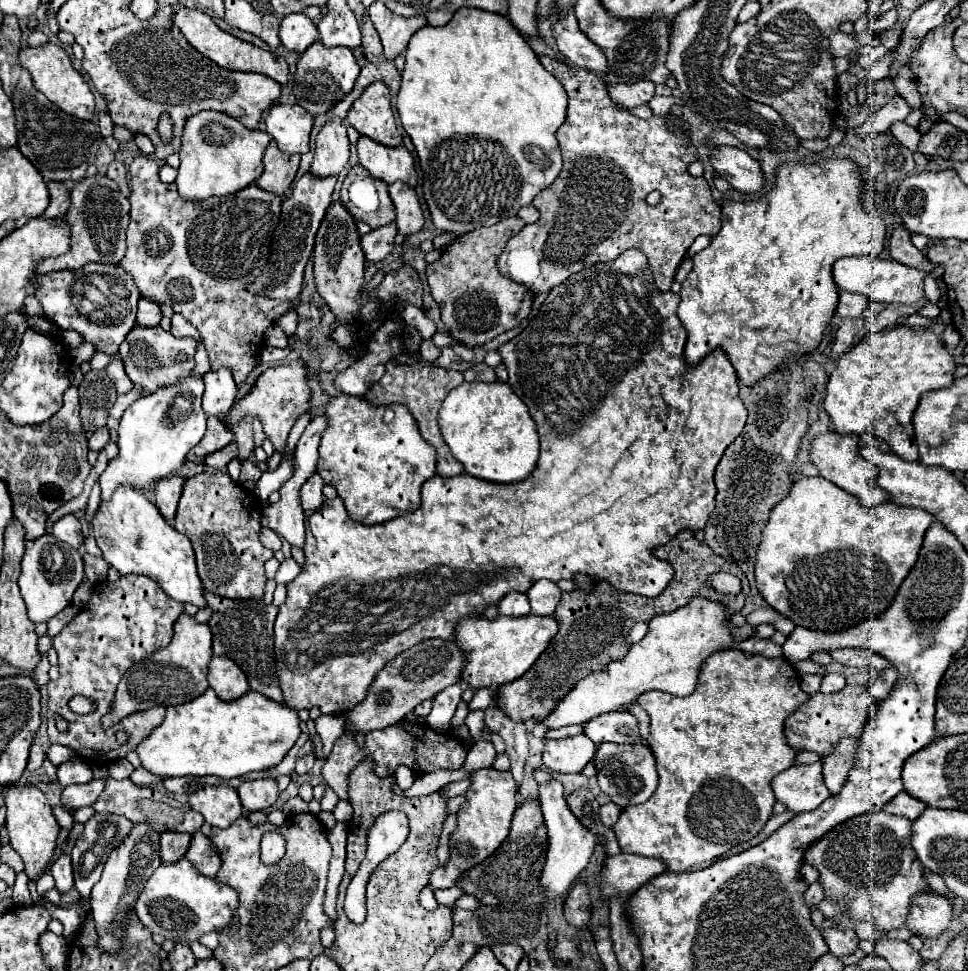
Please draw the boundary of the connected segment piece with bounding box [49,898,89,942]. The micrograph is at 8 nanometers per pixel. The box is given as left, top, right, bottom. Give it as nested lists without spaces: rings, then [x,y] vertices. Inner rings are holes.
[[[79,898],[79,900],[77,900],[75,904],[71,904],[71,906],[53,906],[53,904],[49,902],[49,908],[51,908],[53,918],[61,920],[61,924],[65,926],[65,932],[63,932],[65,940],[71,942],[75,930],[81,926],[81,914],[83,914],[83,912],[89,912],[89,900],[81,900],[81,898]]]

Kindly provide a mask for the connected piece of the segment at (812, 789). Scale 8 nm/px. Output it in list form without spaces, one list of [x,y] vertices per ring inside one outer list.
[[[821,762],[797,764],[773,778],[773,792],[793,812],[815,810],[823,800],[831,796],[823,782]]]

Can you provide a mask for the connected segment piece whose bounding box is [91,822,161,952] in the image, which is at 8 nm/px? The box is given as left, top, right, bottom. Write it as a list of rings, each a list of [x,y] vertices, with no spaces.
[[[145,822],[135,824],[133,830],[131,830],[131,834],[123,840],[123,844],[119,844],[109,854],[109,858],[107,858],[107,862],[103,866],[101,880],[95,884],[95,888],[91,892],[91,914],[95,918],[97,932],[99,932],[99,946],[103,950],[111,952],[111,950],[119,950],[121,948],[121,940],[115,938],[109,932],[109,930],[113,930],[113,920],[117,918],[117,924],[123,930],[127,908],[135,906],[135,900],[137,900],[139,892],[143,890],[143,884],[159,868],[159,864],[161,864],[161,856],[159,856],[159,832],[155,832]]]

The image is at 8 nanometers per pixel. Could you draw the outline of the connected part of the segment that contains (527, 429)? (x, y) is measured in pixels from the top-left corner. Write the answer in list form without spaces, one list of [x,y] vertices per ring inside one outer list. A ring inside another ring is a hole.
[[[463,382],[459,388],[453,388],[439,408],[439,428],[453,458],[463,464],[469,476],[495,482],[495,484],[507,484],[507,482],[525,480],[535,470],[539,458],[537,428],[527,412],[527,406],[523,404],[523,400],[519,400],[519,396],[515,396],[515,392],[511,392],[509,384]]]

